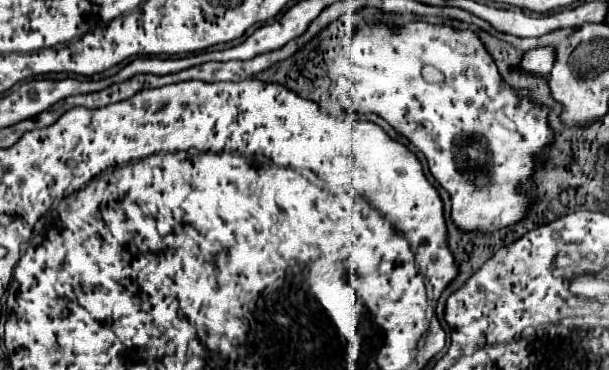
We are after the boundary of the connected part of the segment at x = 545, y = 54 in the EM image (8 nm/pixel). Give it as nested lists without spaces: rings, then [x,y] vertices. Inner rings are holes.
[[[539,48],[539,50],[525,52],[523,58],[521,58],[521,62],[519,62],[519,68],[521,68],[523,72],[533,74],[533,76],[547,78],[547,74],[551,72],[553,60],[555,60],[555,52],[553,52],[553,50]]]

